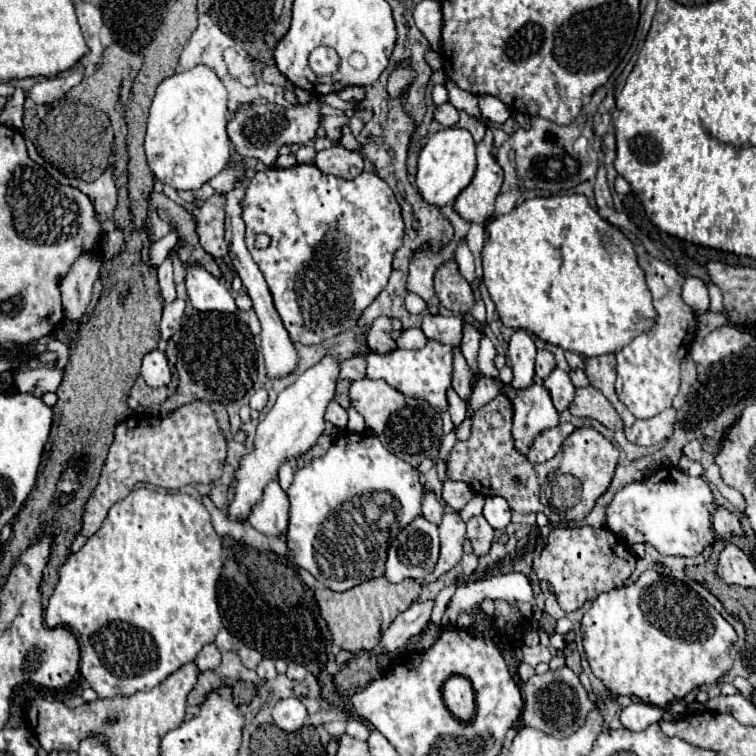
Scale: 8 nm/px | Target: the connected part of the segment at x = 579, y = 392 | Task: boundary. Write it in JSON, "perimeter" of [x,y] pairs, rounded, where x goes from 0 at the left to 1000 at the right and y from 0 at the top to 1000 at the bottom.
{"perimeter":[[[771,512],[771,515],[761,515],[761,528],[753,536],[755,549],[761,552],[776,552],[776,554],[787,554],[792,560],[798,560],[806,567],[821,567],[824,557],[816,549],[816,544],[811,541],[811,536],[800,528],[800,522],[795,517],[790,517],[787,512]]]}

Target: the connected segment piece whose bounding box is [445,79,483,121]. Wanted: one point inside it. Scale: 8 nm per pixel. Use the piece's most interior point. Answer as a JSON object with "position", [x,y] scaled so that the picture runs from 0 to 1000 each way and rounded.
{"position":[608,131]}

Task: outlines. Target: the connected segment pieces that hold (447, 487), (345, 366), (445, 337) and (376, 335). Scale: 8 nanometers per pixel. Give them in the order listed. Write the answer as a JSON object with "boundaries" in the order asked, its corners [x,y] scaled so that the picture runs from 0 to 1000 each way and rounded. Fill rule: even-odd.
{"boundaries":[[[[591,634],[586,639],[586,663],[602,676],[610,676],[626,657],[628,657],[628,652],[620,647],[620,642],[615,642],[610,636]]],[[[464,472],[459,478],[451,480],[451,488],[448,488],[448,501],[462,501],[462,504],[472,504],[472,501],[480,501],[483,499],[483,475],[480,472]]],[[[560,417],[557,435],[562,446],[578,448],[583,454],[594,454],[599,458],[608,456],[611,448],[612,423],[606,419],[589,419],[585,417]]],[[[499,419],[491,430],[485,456],[493,467],[515,467],[522,462],[522,451],[517,448],[517,422],[515,419]]]]}

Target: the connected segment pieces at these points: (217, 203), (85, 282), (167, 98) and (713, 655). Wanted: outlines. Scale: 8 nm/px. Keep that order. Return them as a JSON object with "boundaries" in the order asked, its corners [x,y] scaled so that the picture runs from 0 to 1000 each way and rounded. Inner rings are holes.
{"boundaries":[[[[282,258],[276,261],[266,274],[263,282],[258,282],[261,292],[261,311],[269,324],[269,329],[282,337],[284,343],[298,343],[300,351],[306,353],[303,335],[300,335],[300,321],[295,316],[295,295],[298,295],[298,276],[295,276],[295,258]]],[[[110,335],[94,356],[81,366],[78,382],[89,422],[107,422],[120,398],[123,374],[131,366],[134,343],[126,335]]],[[[261,86],[245,97],[231,97],[218,104],[202,128],[192,202],[202,231],[234,250],[261,253],[303,216],[303,179],[300,179],[300,120],[282,91]]],[[[853,755],[837,774],[795,784],[774,811],[769,827],[771,856],[784,893],[795,898],[811,919],[840,919],[851,930],[869,935],[882,935],[890,925],[903,925],[919,909],[948,903],[970,880],[972,832],[922,782],[869,755]]]]}

